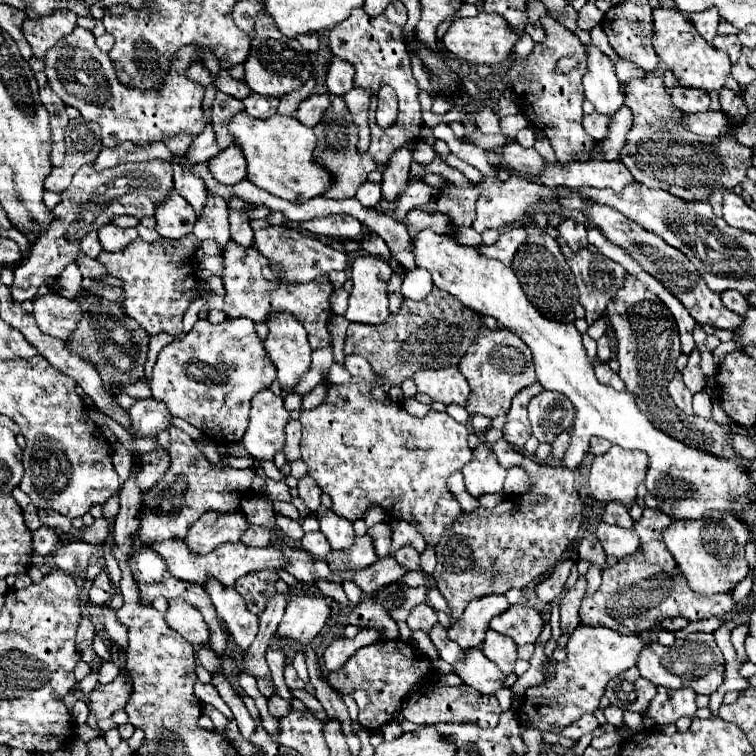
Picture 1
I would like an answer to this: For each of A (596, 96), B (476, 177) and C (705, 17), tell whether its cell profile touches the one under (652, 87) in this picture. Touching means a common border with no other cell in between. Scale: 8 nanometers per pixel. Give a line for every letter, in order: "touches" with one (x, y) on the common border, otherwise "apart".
A: touches (624, 94)
B: apart
C: apart

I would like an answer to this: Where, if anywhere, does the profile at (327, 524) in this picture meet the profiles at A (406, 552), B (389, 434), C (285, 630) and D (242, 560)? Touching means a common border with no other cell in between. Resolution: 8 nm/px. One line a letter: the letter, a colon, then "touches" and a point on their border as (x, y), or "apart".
A: apart
B: touches (341, 515)
C: apart
D: apart

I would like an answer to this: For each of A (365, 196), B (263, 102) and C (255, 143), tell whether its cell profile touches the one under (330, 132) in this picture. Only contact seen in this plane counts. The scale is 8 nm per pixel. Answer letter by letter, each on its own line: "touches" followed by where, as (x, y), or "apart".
A: touches (358, 188)
B: apart
C: touches (319, 163)

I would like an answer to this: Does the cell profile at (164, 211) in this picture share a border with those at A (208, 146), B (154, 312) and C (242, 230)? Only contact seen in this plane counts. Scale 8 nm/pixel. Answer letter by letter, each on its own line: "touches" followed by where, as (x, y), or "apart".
A: apart
B: touches (178, 238)
C: apart

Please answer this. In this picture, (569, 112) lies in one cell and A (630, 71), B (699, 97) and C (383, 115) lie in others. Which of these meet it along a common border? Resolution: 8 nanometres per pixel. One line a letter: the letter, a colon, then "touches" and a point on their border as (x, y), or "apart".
A: apart
B: apart
C: apart

